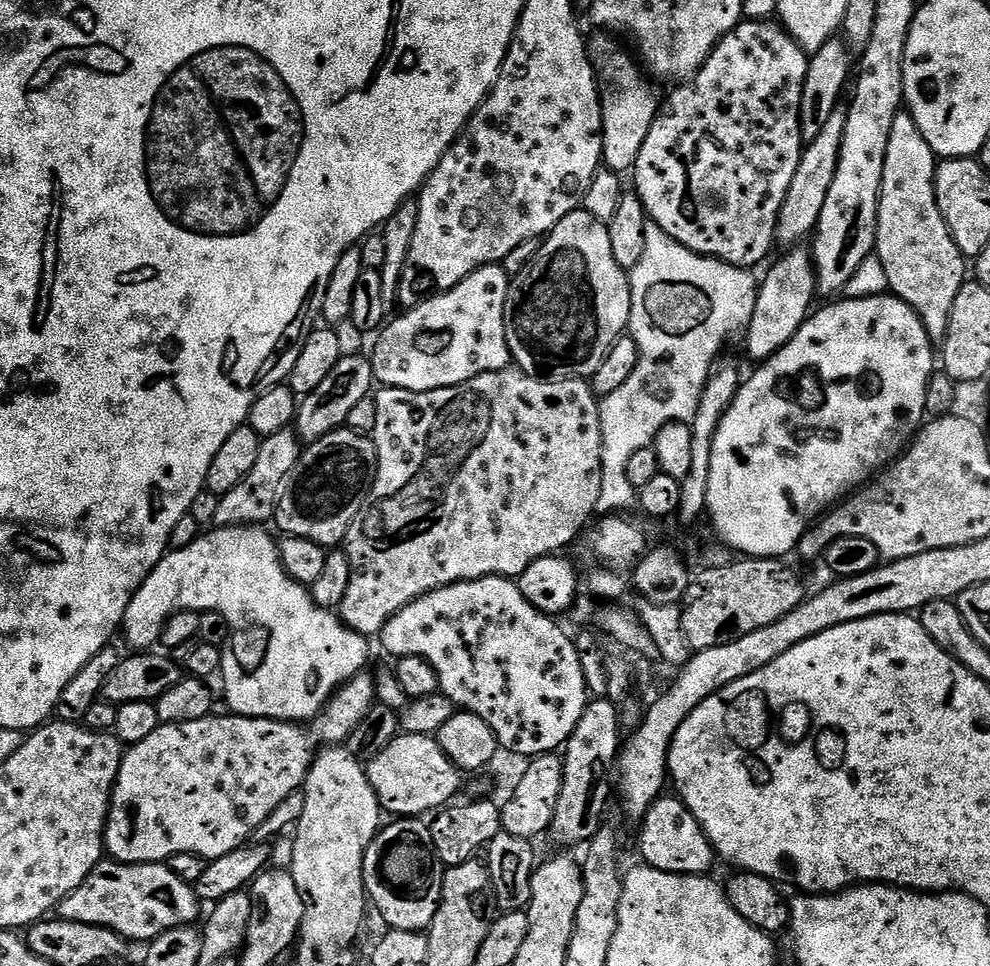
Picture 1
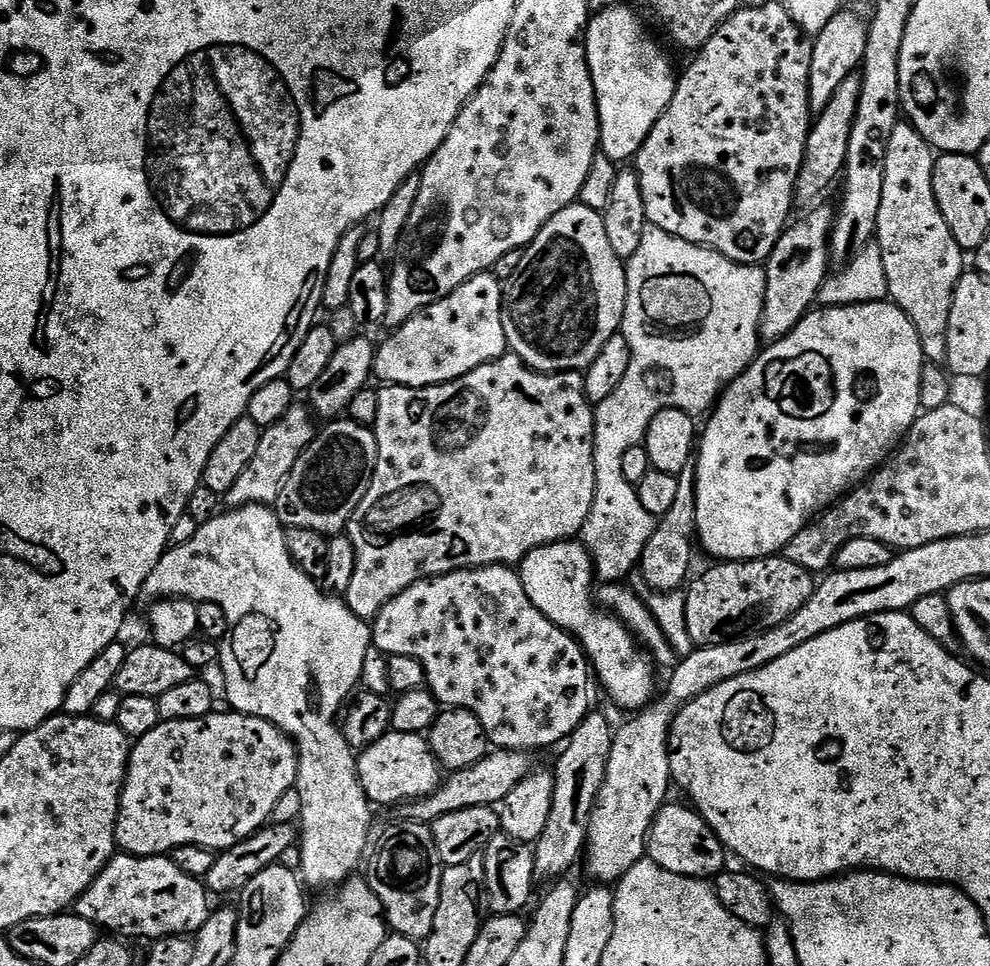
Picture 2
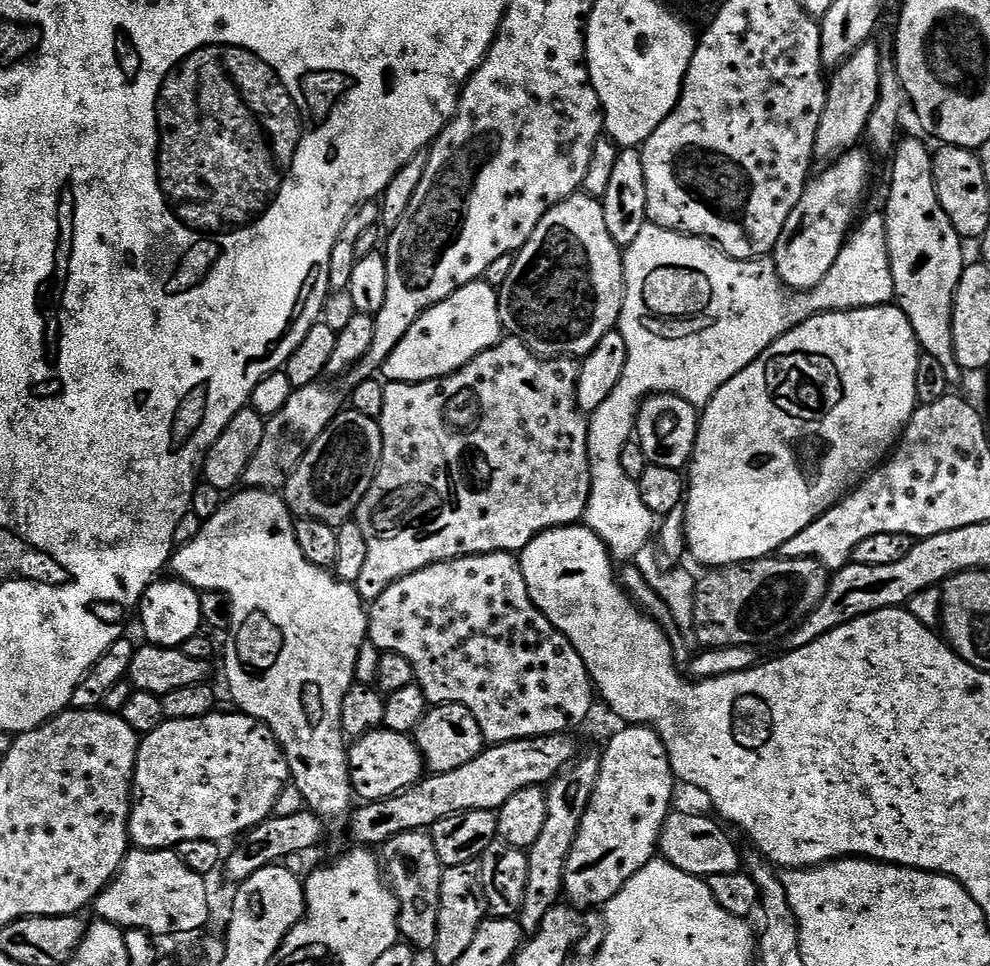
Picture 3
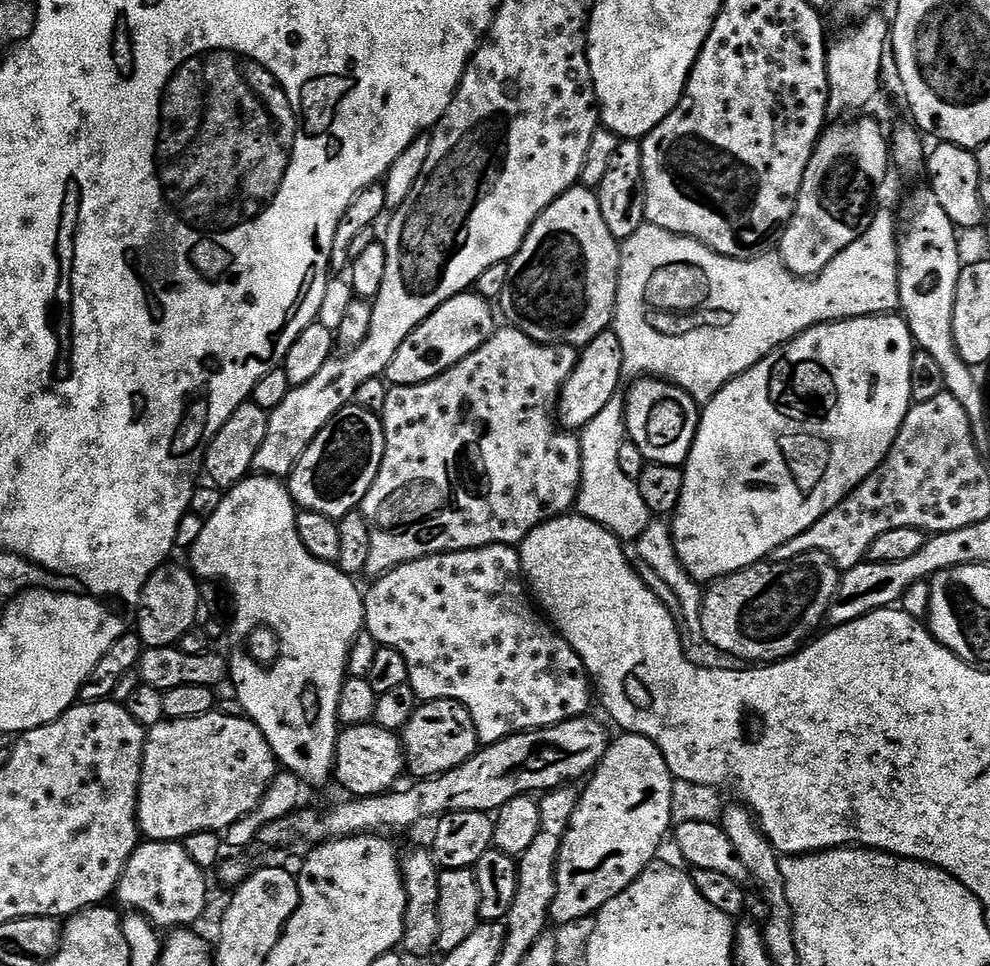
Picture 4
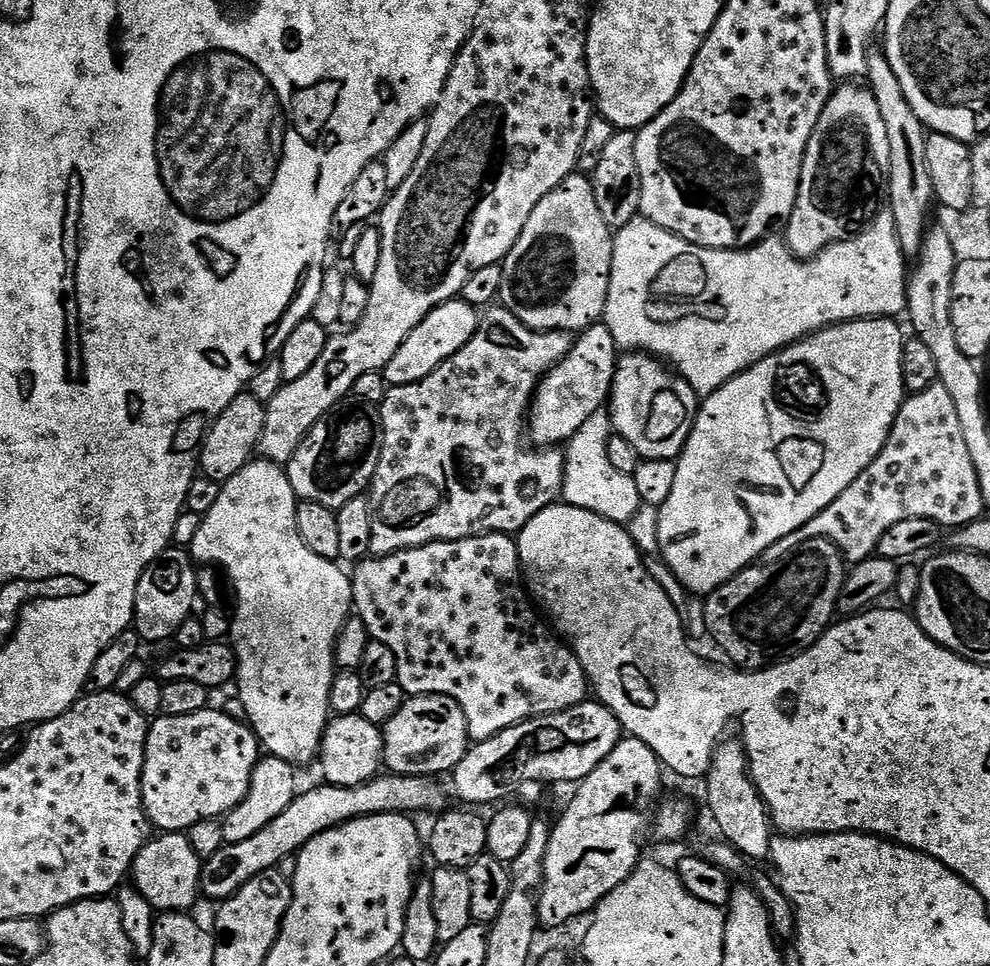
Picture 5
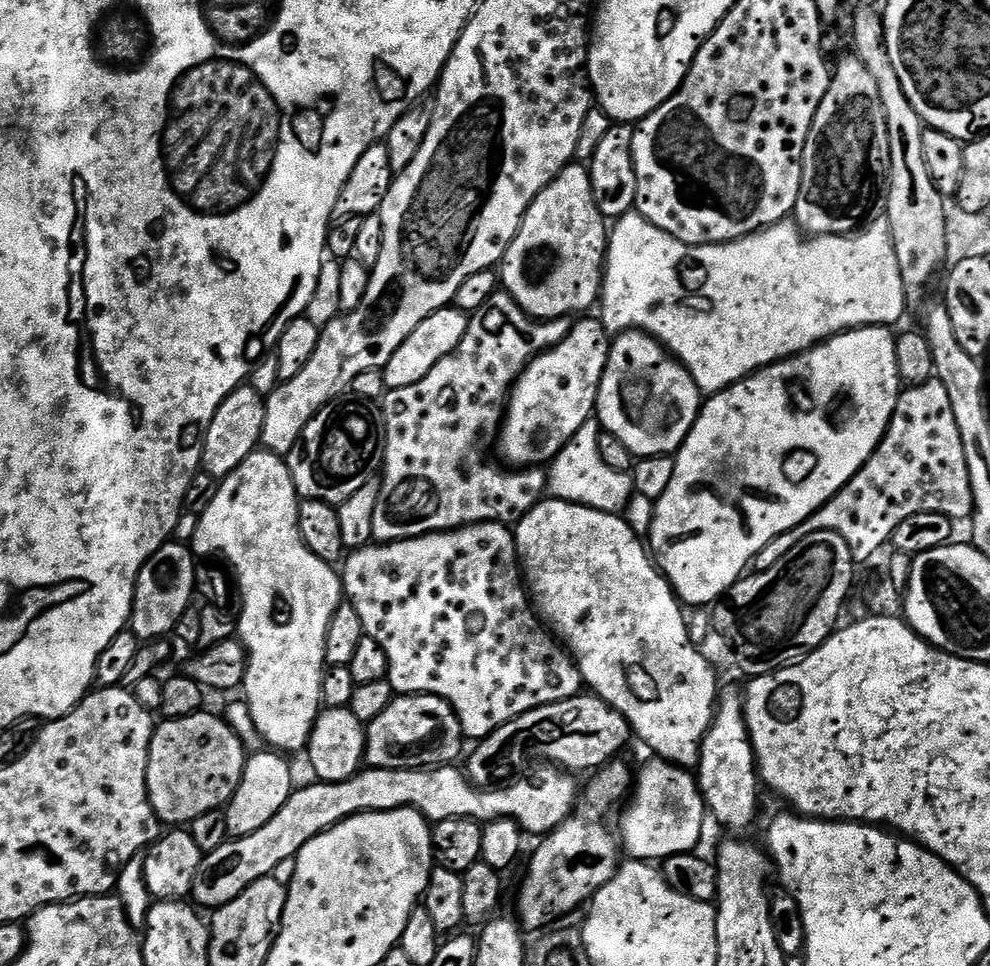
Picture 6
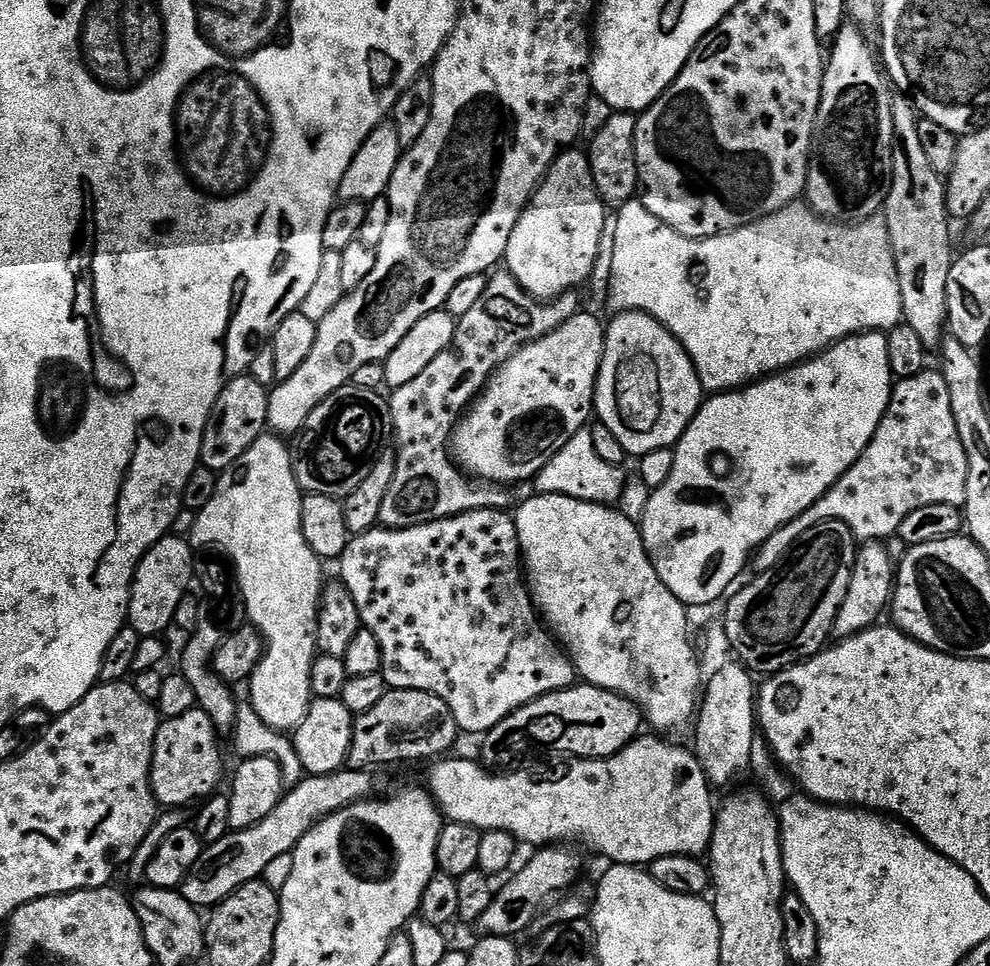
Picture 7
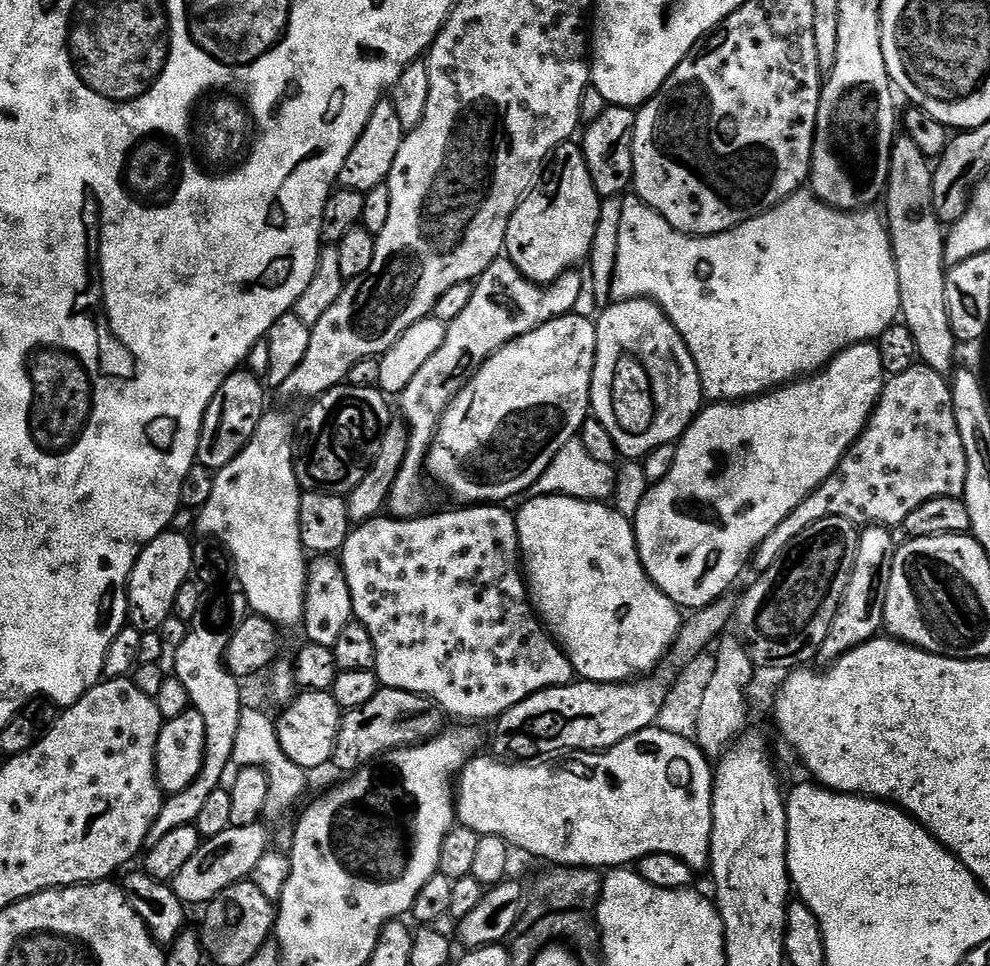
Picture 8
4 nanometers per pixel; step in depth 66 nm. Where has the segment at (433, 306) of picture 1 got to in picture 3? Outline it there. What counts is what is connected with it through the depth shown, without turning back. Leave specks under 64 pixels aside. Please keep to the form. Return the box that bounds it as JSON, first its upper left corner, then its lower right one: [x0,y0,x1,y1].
[382,278,501,384]

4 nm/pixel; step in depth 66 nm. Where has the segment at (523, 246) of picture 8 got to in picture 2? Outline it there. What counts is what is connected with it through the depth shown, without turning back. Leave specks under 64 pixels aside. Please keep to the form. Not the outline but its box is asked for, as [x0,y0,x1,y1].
[502,202,628,372]

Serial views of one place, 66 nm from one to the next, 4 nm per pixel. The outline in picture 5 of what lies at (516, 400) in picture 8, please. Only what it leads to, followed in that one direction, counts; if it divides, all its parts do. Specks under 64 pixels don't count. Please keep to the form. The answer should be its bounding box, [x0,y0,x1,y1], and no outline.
[526,322,617,446]

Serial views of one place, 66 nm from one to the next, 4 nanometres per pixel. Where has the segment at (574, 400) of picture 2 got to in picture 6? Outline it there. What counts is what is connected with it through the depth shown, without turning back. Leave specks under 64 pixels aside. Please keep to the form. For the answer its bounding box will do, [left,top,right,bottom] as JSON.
[373,290,573,544]

